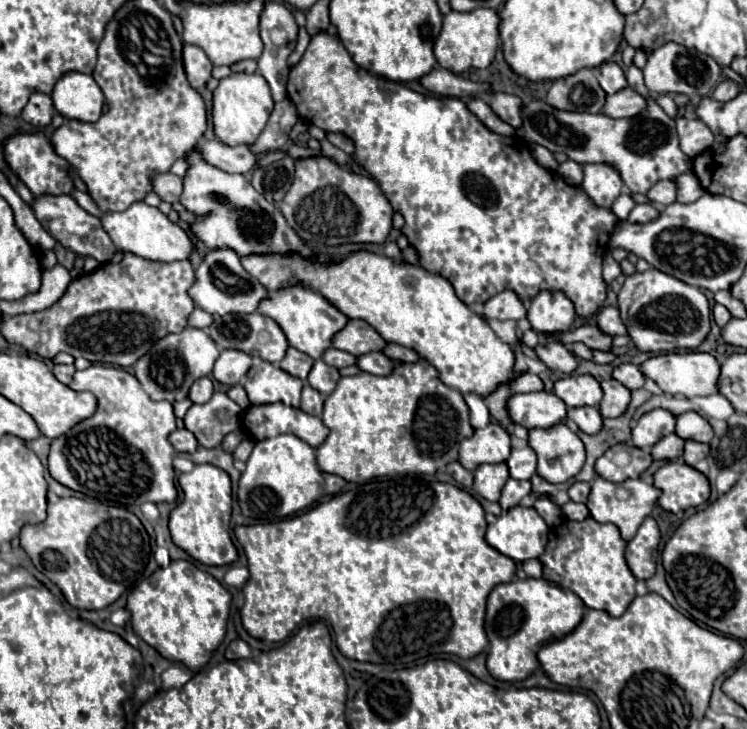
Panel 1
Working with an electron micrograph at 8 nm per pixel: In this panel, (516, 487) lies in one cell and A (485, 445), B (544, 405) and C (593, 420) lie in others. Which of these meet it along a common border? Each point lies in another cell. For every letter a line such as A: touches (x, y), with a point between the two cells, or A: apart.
A: apart
B: apart
C: apart

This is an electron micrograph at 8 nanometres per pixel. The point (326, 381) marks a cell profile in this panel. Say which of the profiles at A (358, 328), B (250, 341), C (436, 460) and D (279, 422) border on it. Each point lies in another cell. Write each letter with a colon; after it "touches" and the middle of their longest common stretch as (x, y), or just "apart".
A: apart
B: apart
C: touches (334, 388)
D: apart

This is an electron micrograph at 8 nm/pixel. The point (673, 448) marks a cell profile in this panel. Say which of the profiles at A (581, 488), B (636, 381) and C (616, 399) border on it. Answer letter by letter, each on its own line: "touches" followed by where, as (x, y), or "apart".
A: apart
B: apart
C: apart

